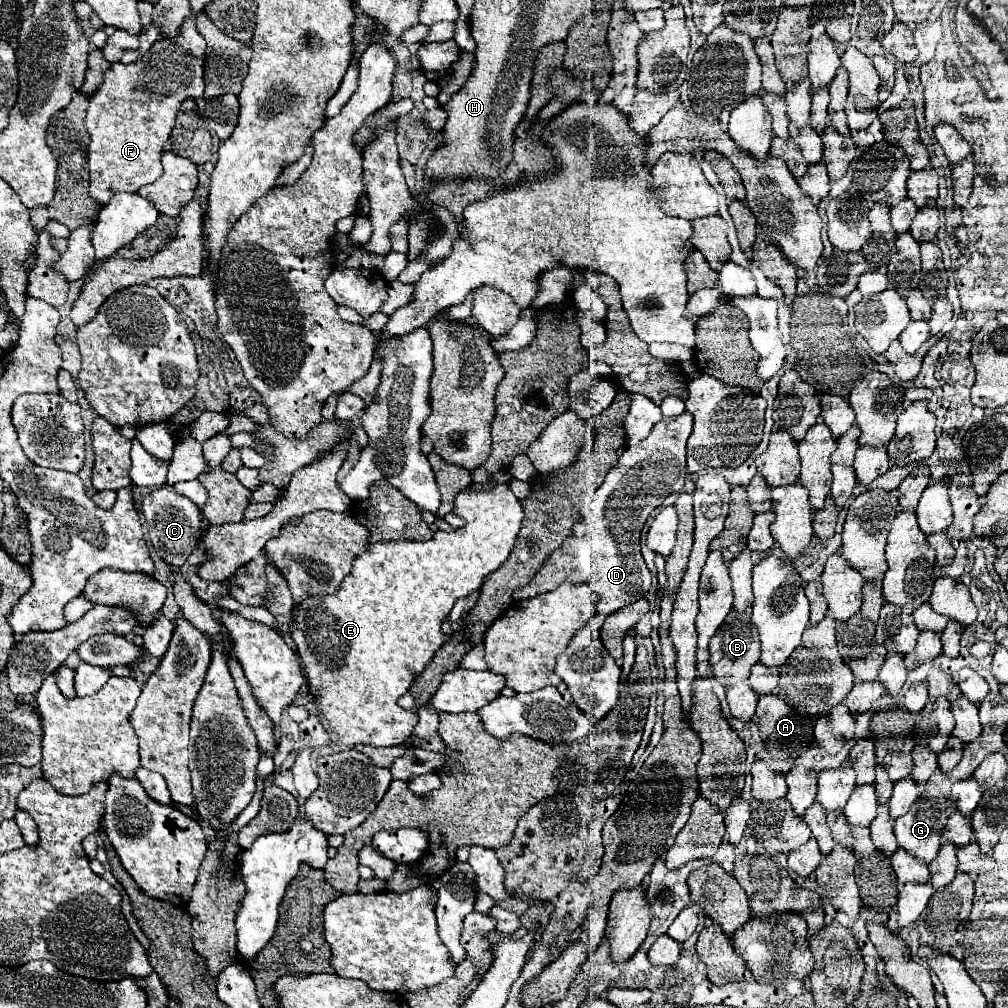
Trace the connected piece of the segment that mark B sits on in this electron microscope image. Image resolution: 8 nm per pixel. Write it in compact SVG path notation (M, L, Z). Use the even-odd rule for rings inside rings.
M733 610L709 642L709 666L713 670L713 678L723 686L745 682L749 678L751 666L759 662L759 636L749 618L751 618L749 610L745 612Z

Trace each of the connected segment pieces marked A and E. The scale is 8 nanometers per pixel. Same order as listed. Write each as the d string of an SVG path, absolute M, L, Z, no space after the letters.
M827 614L817 626L809 626L797 646L797 656L791 654L779 670L779 686L773 694L759 698L755 722L771 758L777 764L791 764L803 752L813 748L813 722L817 722L821 714L829 714L833 706L841 704L853 688L853 674L837 650L835 618Z
M495 484L493 488L485 488L485 490L463 490L463 492L459 492L457 498L455 498L453 514L463 518L465 526L461 526L457 530L451 530L451 532L435 532L435 536L431 540L425 540L425 542L375 542L375 544L369 544L365 554L359 554L353 560L353 570L351 570L351 574L347 574L347 578L343 578L337 592L323 594L323 596L319 596L319 594L309 596L305 602L295 604L295 608L293 608L293 616L289 618L289 634L291 634L291 638L293 638L293 642L295 642L297 650L299 650L301 660L303 660L309 688L315 692L313 696L317 698L317 702L321 706L321 714L325 716L329 730L333 730L345 746L355 746L355 744L399 746L399 744L405 744L409 740L409 736L411 736L411 732L413 732L413 728L417 724L417 714L403 710L397 704L397 700L413 686L415 678L421 674L425 664L433 658L433 654L445 642L443 632L441 632L441 622L449 616L455 600L459 596L469 596L471 592L479 590L483 578L487 574L491 574L493 570L497 570L507 560L507 556L509 556L509 552L513 548L513 542L517 538L517 532L521 528L521 520L523 520L523 508L521 508L517 496L511 492L509 484Z

